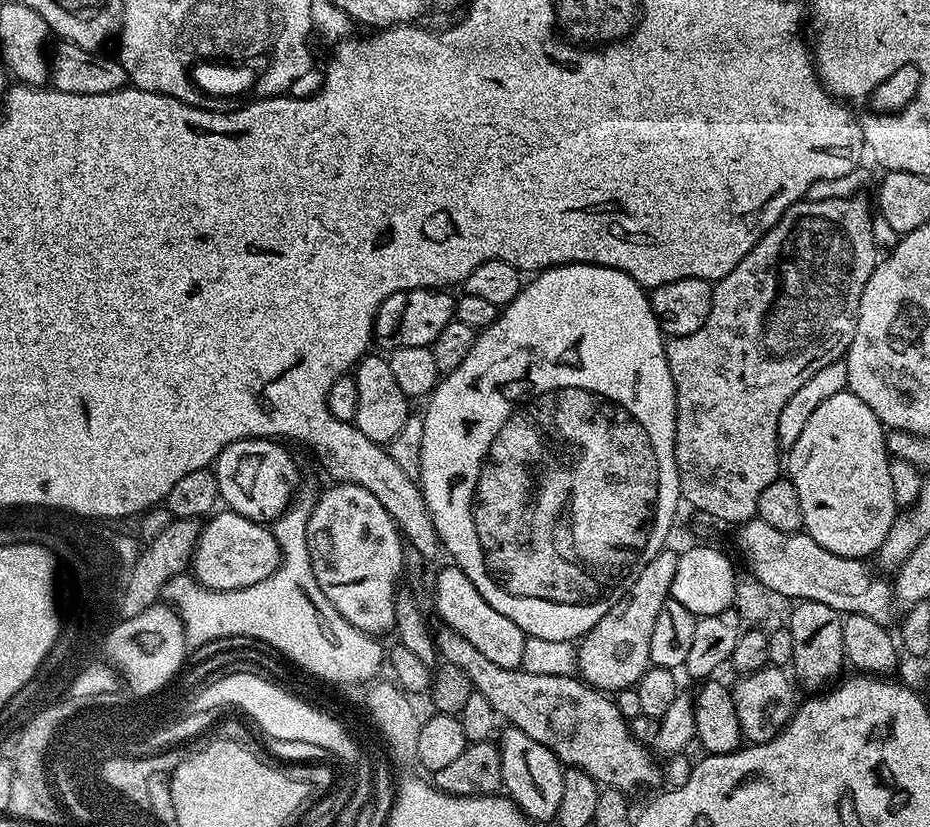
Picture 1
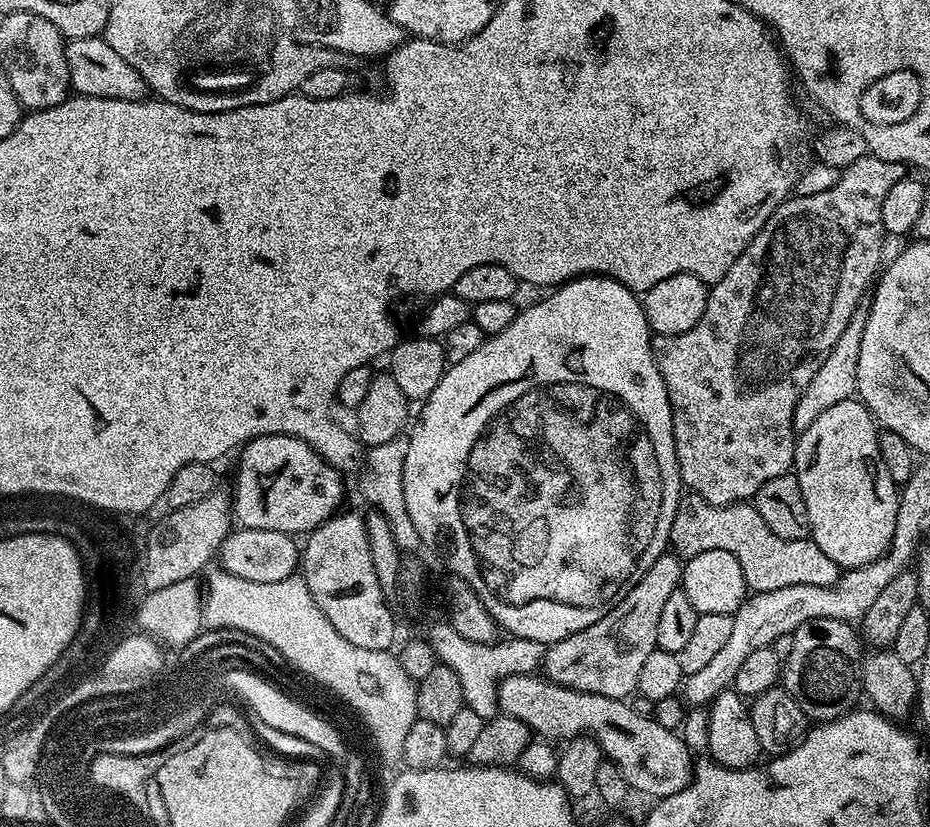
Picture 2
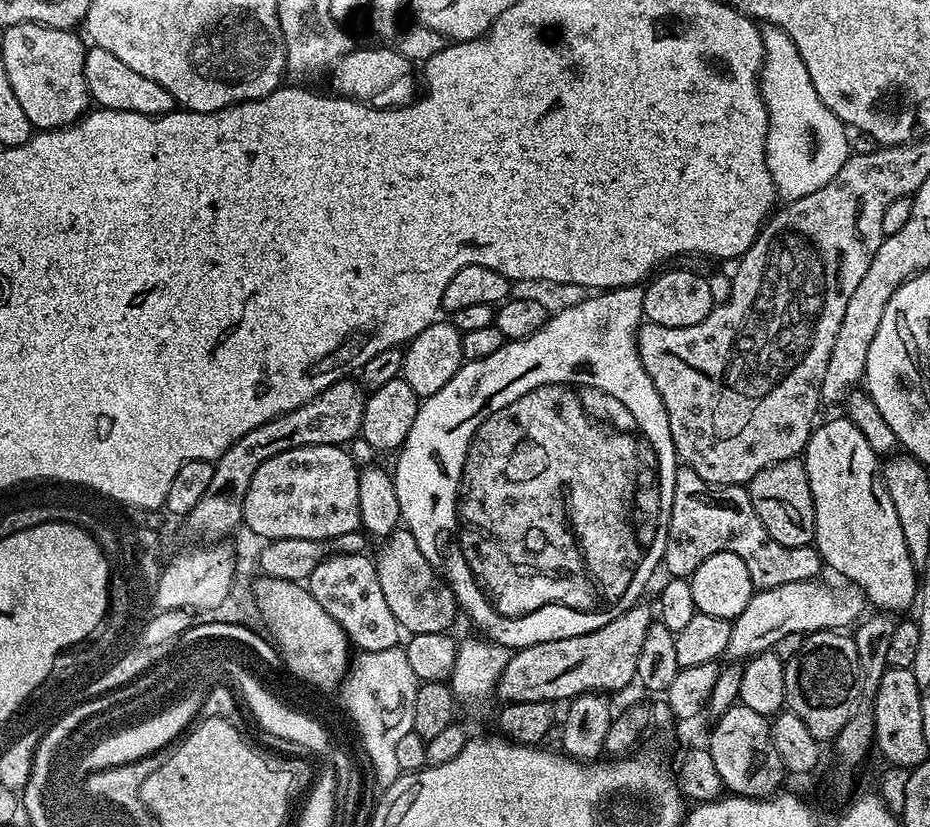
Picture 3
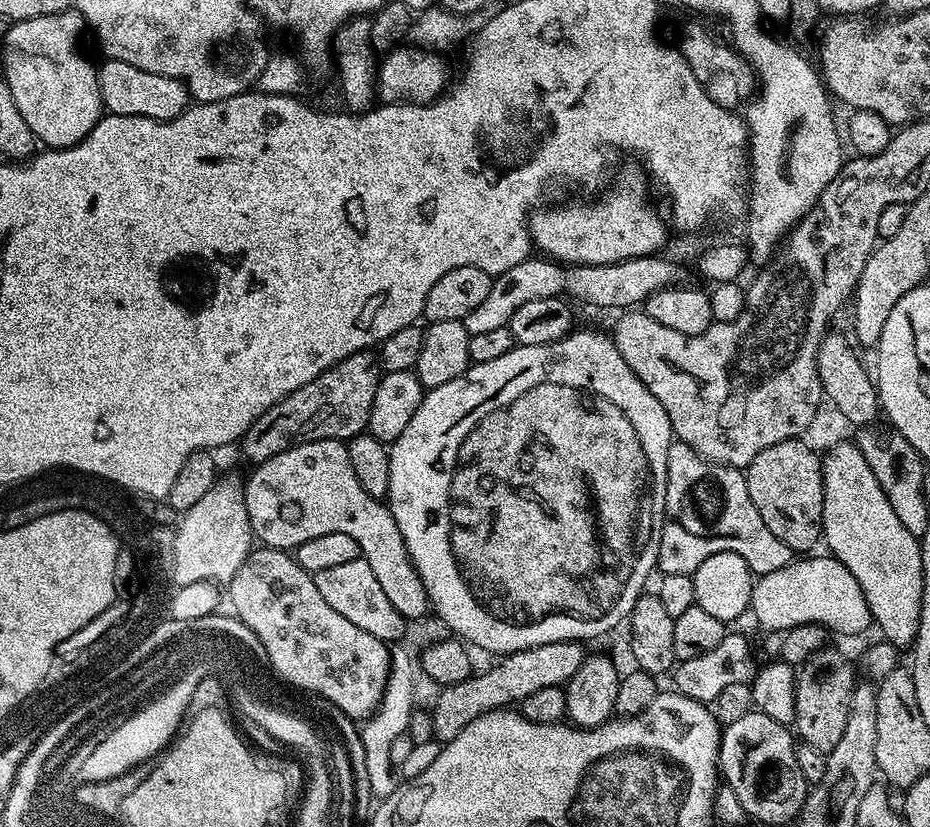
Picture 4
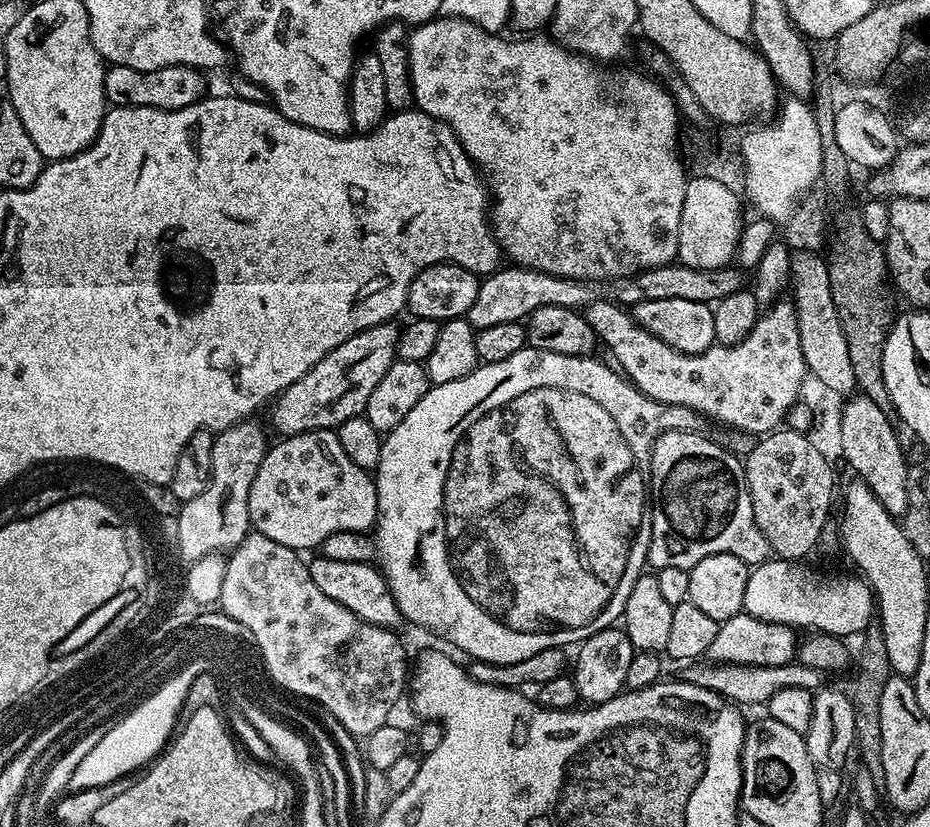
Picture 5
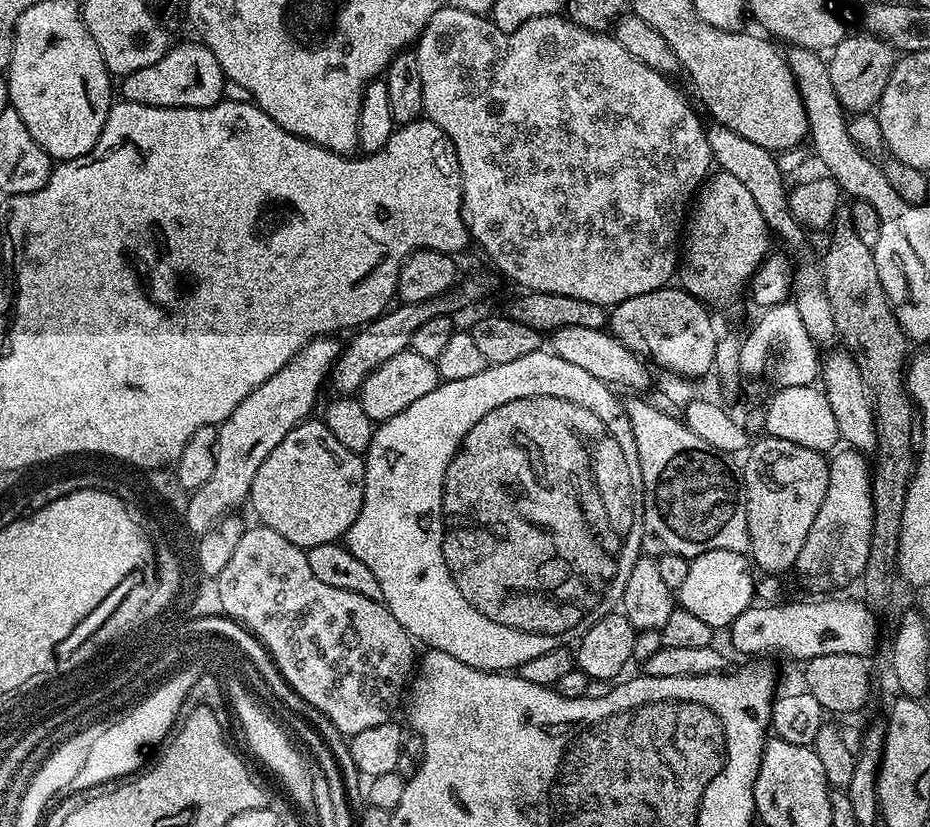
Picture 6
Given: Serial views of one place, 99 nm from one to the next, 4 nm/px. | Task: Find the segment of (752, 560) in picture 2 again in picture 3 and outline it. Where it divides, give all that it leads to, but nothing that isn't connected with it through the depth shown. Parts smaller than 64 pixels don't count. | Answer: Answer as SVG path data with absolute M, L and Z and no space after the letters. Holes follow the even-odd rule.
M677 467L663 571L668 571L669 577L691 577L692 572L710 558L710 554L719 552L733 552L746 562L750 582L756 590L786 586L786 582L815 580L821 575L822 561L815 547L782 546L770 538L766 526L762 526L762 518L754 514L747 487L739 484L713 486L698 478L694 470Z

